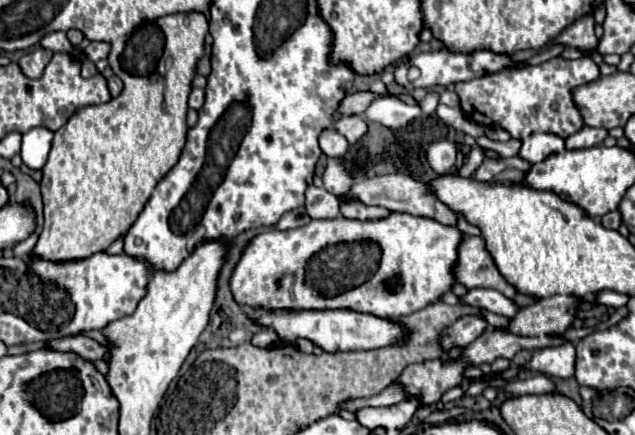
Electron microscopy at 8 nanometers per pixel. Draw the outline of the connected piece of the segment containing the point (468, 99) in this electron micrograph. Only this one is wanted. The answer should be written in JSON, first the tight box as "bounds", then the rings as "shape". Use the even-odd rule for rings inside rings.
{"bounds":[455,56,599,140],"shape":[[[583,56],[579,60],[551,58],[539,66],[507,68],[503,72],[483,74],[479,78],[455,84],[461,108],[467,118],[477,124],[499,124],[513,138],[525,140],[535,132],[551,132],[561,138],[583,128],[583,118],[571,100],[571,90],[599,78],[597,64]]]}

